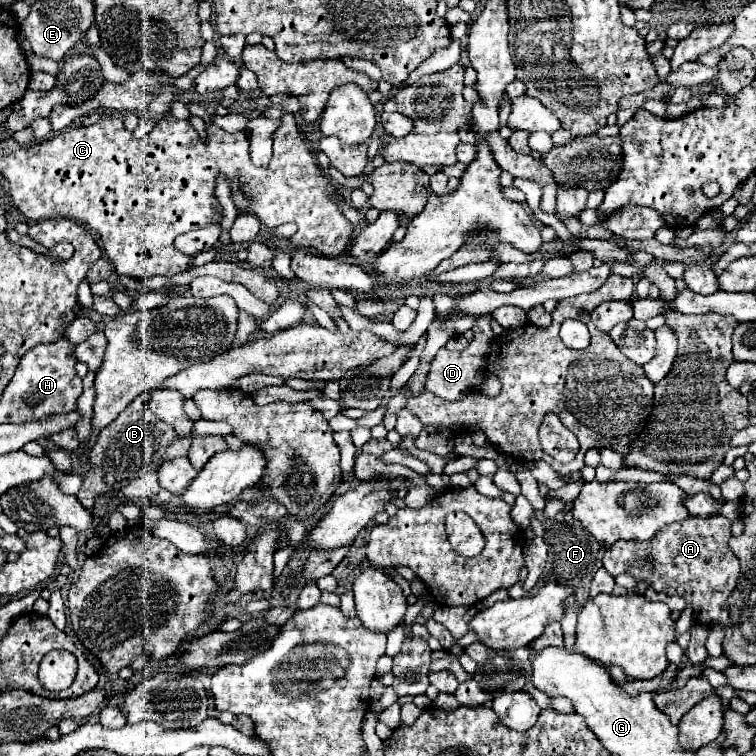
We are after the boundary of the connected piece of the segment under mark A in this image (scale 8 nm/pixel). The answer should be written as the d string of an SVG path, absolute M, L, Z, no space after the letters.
M690 516L682 524L676 522L666 527L662 528L662 532L658 532L658 536L654 536L654 540L644 540L642 544L638 544L638 540L618 540L618 544L612 544L606 550L604 560L602 560L608 574L612 576L630 574L636 580L646 580L650 586L654 586L656 592L682 596L690 606L704 612L706 618L710 616L710 612L728 612L726 600L732 594L736 580L740 576L740 562L734 556L734 552L728 548L728 540L732 536L730 520L722 516L712 516L706 519Z

